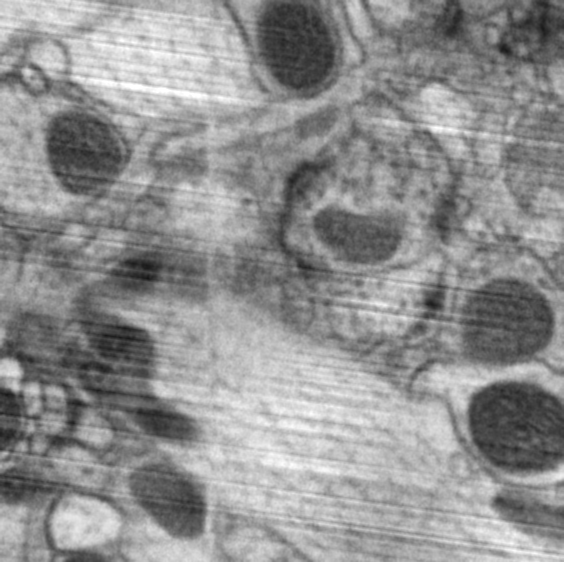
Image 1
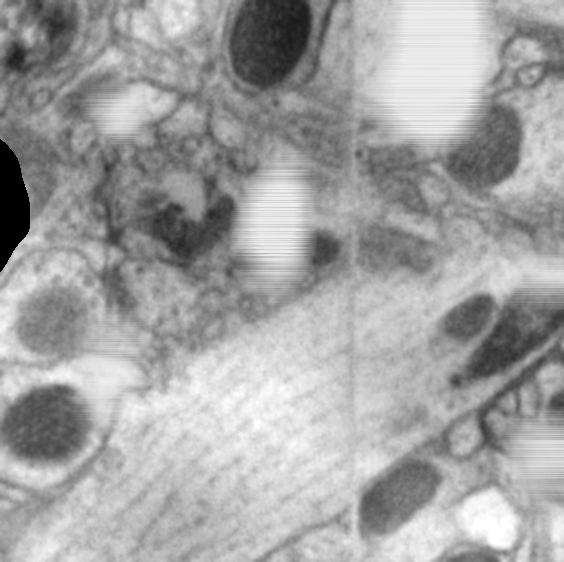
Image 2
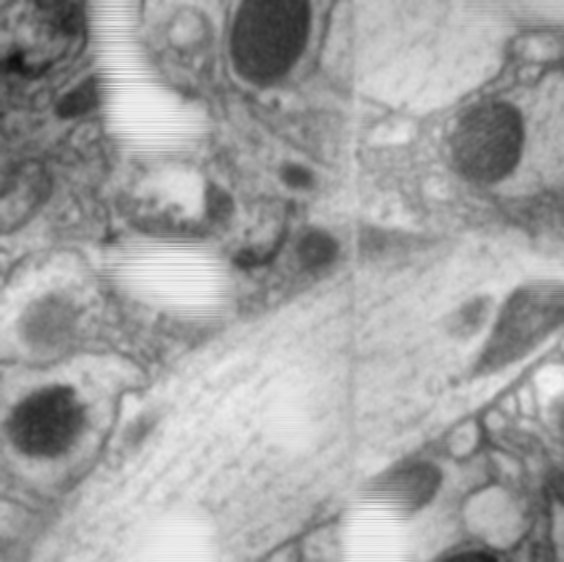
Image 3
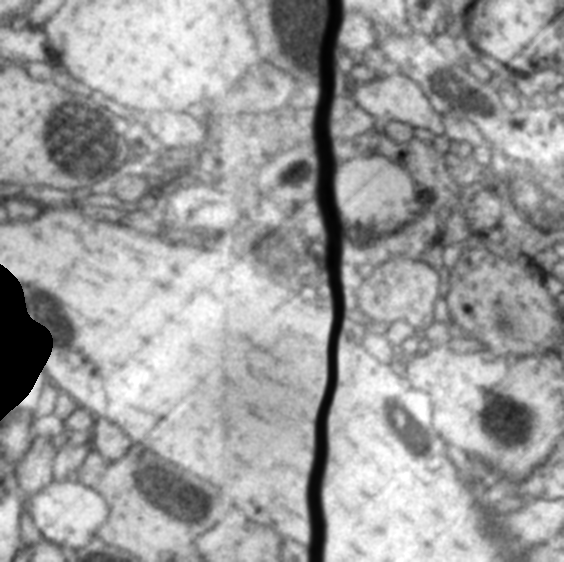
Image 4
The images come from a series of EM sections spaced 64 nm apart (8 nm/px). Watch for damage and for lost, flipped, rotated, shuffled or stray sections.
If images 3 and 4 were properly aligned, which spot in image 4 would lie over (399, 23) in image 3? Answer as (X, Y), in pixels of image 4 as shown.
(172, 23)

